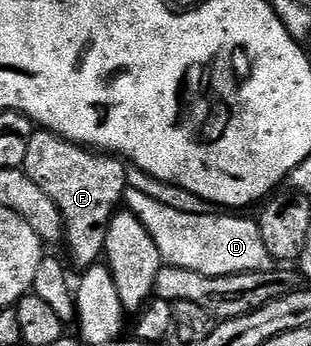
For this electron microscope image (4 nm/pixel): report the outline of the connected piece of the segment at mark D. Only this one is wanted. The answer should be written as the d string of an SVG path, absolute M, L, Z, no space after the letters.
M127 187L123 196L125 209L140 218L148 230L163 263L167 267L195 270L205 277L231 276L236 273L270 272L276 261L271 258L255 219L240 218L238 214L187 214Z

